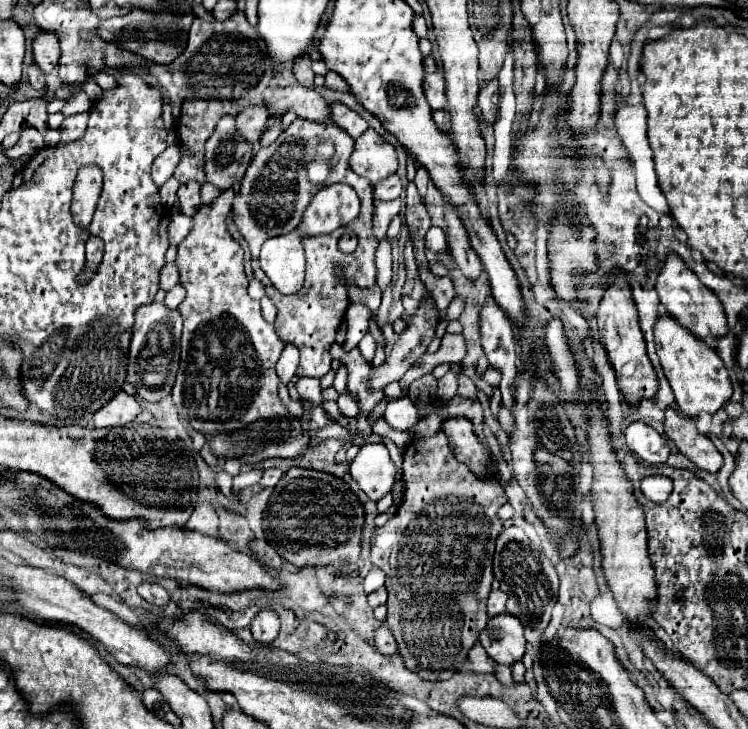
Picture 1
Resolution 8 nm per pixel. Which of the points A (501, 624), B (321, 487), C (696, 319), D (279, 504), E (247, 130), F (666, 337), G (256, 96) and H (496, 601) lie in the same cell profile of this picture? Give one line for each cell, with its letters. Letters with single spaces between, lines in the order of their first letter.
A
B D
C
E
F
G
H

